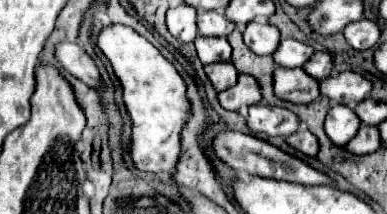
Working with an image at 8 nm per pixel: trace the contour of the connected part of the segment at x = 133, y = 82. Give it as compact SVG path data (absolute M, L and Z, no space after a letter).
M122 24L104 26L98 34L98 48L110 60L124 90L124 106L132 124L132 164L142 172L172 174L180 156L180 130L190 112L182 76L144 36Z

